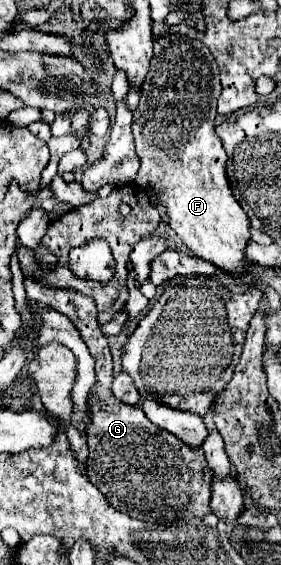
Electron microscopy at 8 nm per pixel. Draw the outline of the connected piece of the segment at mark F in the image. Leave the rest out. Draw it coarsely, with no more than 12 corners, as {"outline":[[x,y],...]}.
{"outline":[[153,38],[135,184],[197,258],[249,264],[215,134],[219,68]]}

